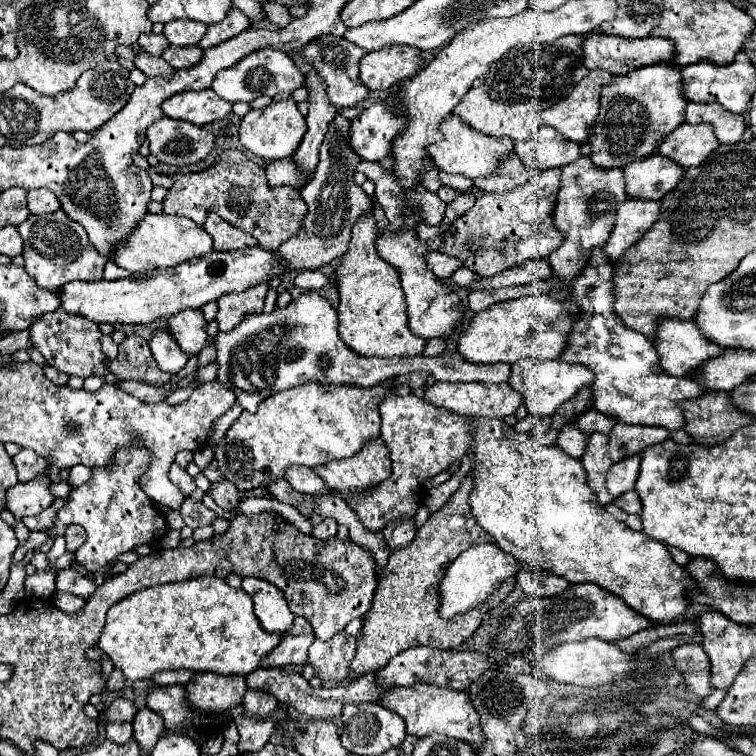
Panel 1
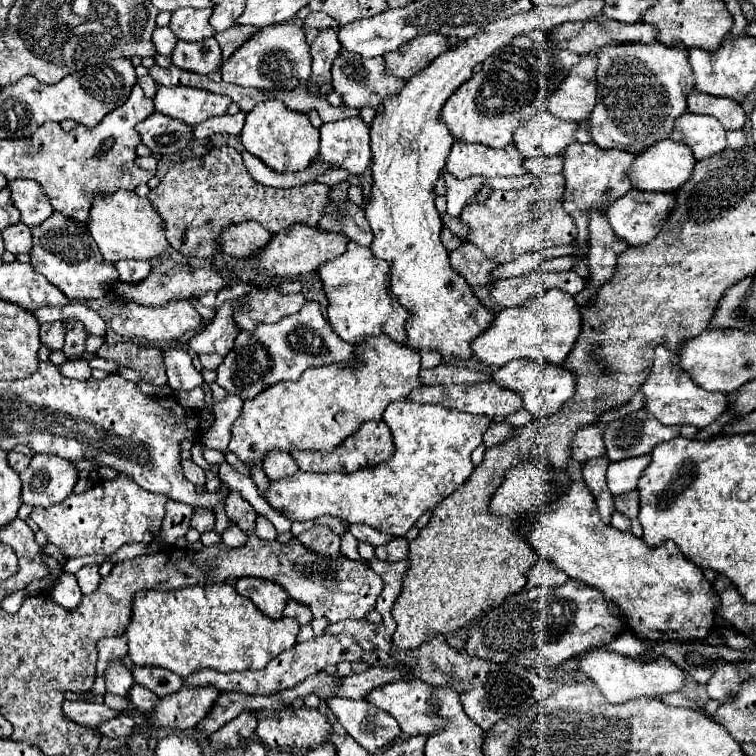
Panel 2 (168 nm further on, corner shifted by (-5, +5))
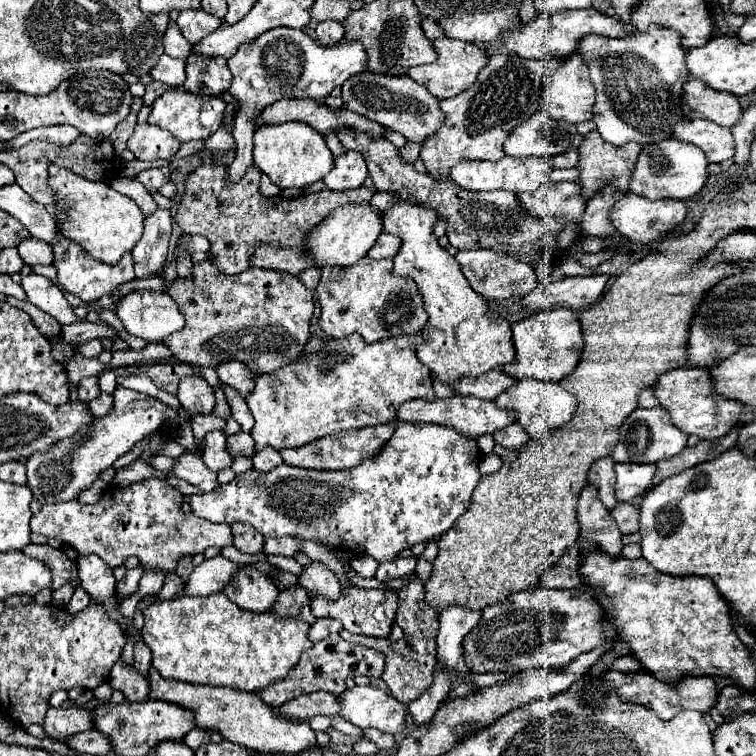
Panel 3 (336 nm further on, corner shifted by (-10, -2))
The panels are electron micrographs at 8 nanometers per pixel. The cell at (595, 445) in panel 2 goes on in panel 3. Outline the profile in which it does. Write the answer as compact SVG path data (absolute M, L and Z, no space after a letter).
M610 456L600 458L592 464L592 468L588 472L588 484L598 490L598 498L602 498L602 504L608 510L612 510L618 504L618 500L614 496L614 484L616 484L614 460Z

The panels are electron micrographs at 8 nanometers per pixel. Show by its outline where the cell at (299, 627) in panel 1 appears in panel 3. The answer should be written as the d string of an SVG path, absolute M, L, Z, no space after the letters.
M288 586L278 594L278 600L272 604L272 612L278 616L298 616L308 624L316 622L316 616L310 612L310 598L302 586Z

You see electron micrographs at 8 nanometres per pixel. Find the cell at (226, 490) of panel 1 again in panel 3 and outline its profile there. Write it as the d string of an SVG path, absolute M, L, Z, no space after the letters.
M232 524L232 534L234 534L234 546L240 552L246 554L258 554L262 552L264 546L264 536L256 532L256 528L252 528L250 524Z

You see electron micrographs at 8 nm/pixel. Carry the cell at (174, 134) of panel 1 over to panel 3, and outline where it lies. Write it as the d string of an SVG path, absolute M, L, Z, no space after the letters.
M148 122L138 124L128 140L128 150L136 160L168 160L178 152L178 148L180 144L174 136L170 136L170 132Z

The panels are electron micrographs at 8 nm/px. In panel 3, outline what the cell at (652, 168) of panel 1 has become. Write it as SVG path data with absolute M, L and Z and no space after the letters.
M666 138L660 140L658 144L646 144L636 160L634 172L630 174L630 184L628 190L656 200L656 198L676 198L676 200L686 200L694 194L698 194L708 180L708 160L702 154L700 148L680 142L676 138Z

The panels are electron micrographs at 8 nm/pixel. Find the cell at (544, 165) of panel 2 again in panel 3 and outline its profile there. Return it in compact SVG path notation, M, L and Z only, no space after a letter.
M572 148L572 150L552 158L552 162L556 168L574 168L574 166L578 166L578 150Z

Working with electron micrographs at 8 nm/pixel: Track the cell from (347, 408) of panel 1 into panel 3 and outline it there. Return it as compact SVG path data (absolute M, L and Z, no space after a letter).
M358 334L346 338L328 338L318 352L306 354L300 362L292 362L286 368L278 368L272 374L260 374L256 378L256 388L248 398L248 408L256 420L252 438L256 442L256 452L264 446L276 450L298 448L312 440L338 434L344 430L366 428L376 424L388 424L396 418L396 410L402 402L422 398L434 400L434 386L430 380L430 370L420 364L416 358L416 346L424 342L424 334L416 336L398 336L386 338L374 344L368 344Z

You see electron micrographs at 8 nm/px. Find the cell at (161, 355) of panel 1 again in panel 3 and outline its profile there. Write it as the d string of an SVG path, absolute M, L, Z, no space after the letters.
M200 376L182 380L182 384L178 388L178 400L184 406L184 410L188 410L192 414L202 414L202 416L212 414L214 406L216 406L214 388L210 384L206 384L206 380L202 380Z

